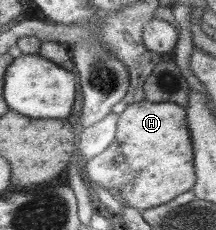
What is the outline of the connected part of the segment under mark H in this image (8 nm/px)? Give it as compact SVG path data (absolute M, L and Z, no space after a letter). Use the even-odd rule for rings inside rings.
M144 99L127 104L119 115L116 139L94 160L87 161L83 169L88 173L88 181L110 189L112 195L120 191L120 202L140 211L166 204L180 193L192 190L197 177L185 107L169 101L154 103ZM116 155L124 155L124 160L114 163Z

